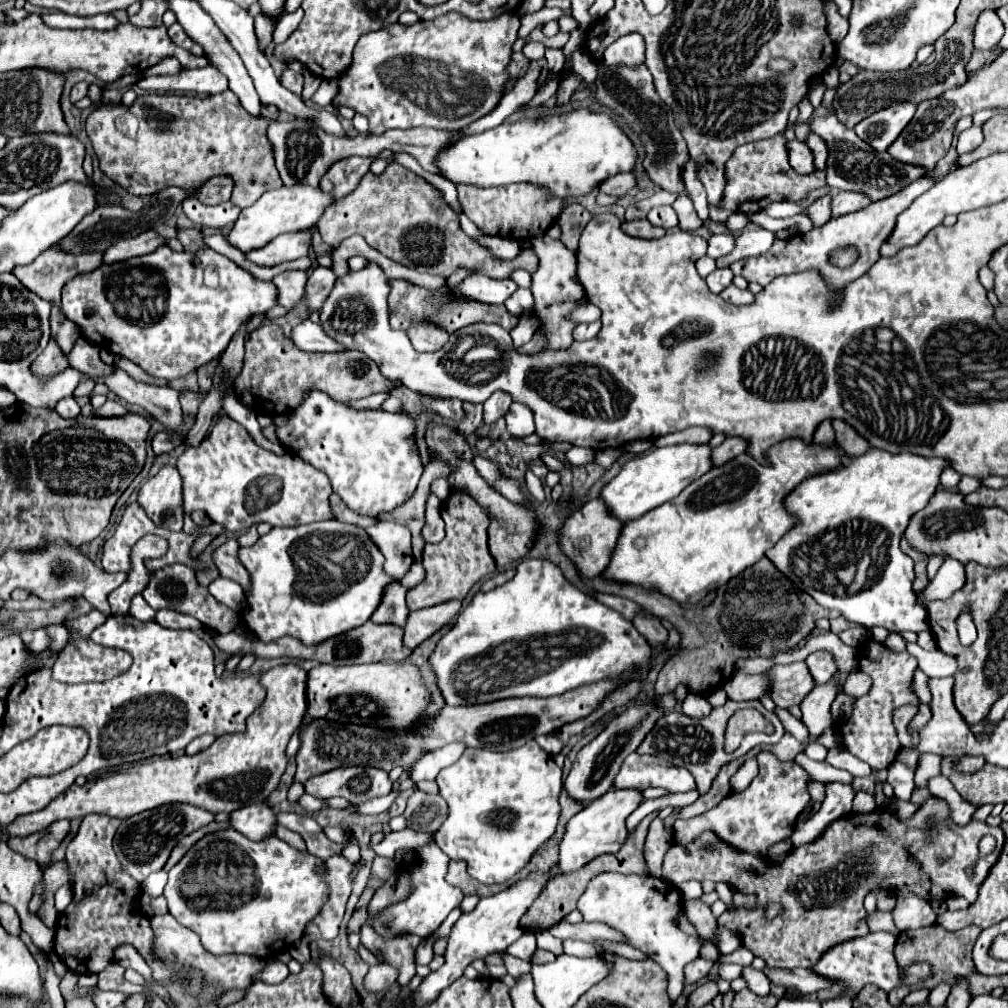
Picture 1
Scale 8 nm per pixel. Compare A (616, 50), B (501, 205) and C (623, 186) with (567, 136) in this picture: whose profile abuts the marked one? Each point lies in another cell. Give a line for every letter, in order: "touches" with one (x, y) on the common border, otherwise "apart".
A: apart
B: touches (512, 183)
C: touches (614, 175)

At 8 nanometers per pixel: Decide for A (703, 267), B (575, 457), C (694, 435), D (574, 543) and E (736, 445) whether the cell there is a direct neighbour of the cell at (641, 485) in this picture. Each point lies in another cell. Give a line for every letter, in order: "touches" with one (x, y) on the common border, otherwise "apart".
A: apart
B: apart
C: touches (680, 443)
D: touches (610, 511)
E: touches (712, 458)

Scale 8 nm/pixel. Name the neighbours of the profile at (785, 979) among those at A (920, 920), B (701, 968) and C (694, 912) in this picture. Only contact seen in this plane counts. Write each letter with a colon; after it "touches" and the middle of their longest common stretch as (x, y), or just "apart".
A: apart
B: apart
C: apart

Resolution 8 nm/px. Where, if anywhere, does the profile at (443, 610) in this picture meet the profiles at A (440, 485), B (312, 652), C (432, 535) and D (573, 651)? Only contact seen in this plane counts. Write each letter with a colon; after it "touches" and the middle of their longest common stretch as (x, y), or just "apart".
A: apart
B: touches (403, 640)
C: apart
D: touches (457, 616)

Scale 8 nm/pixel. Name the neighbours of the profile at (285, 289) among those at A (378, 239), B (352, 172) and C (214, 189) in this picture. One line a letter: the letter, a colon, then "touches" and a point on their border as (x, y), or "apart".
A: apart
B: apart
C: apart

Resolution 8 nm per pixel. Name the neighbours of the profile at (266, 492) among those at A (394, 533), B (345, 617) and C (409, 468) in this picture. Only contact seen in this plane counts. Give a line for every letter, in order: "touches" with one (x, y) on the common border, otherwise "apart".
A: apart
B: touches (303, 523)
C: touches (313, 467)

